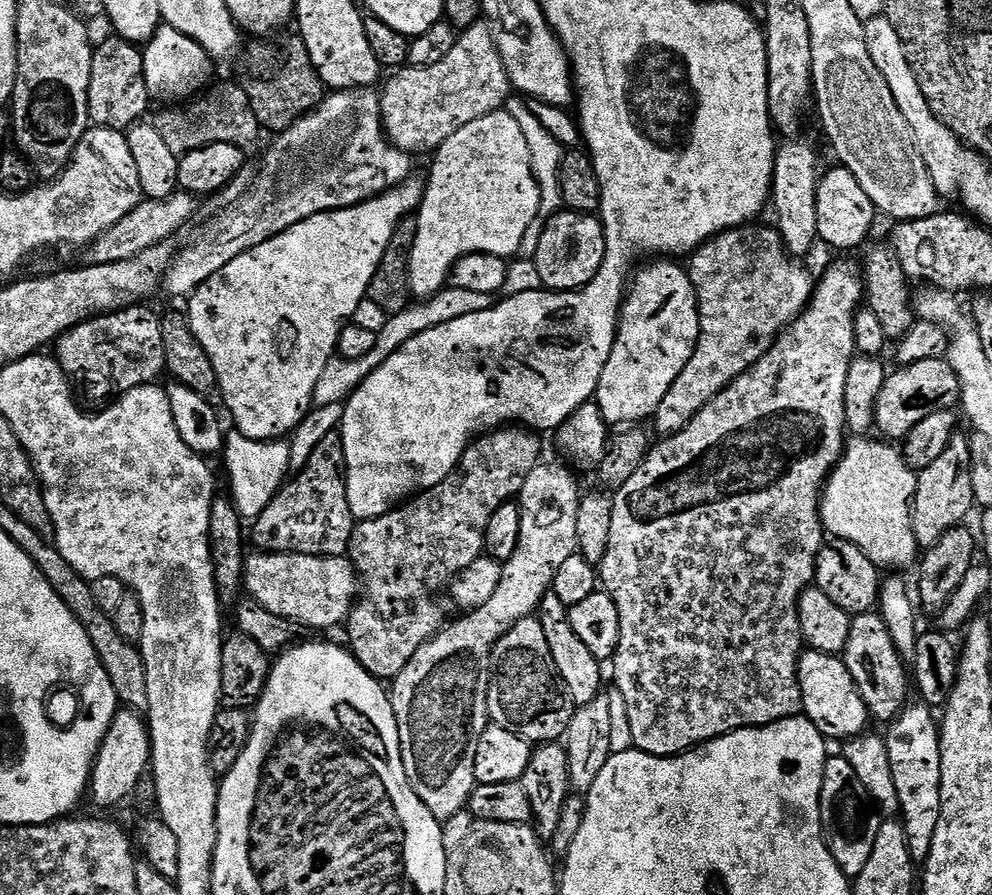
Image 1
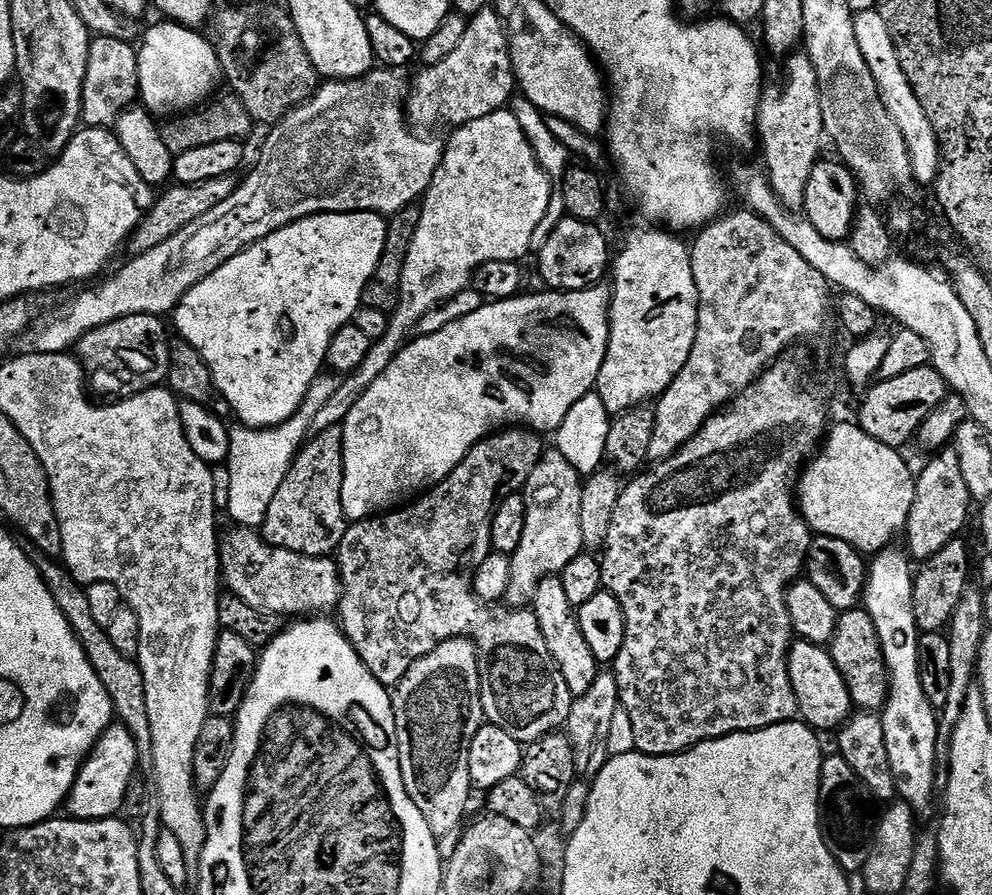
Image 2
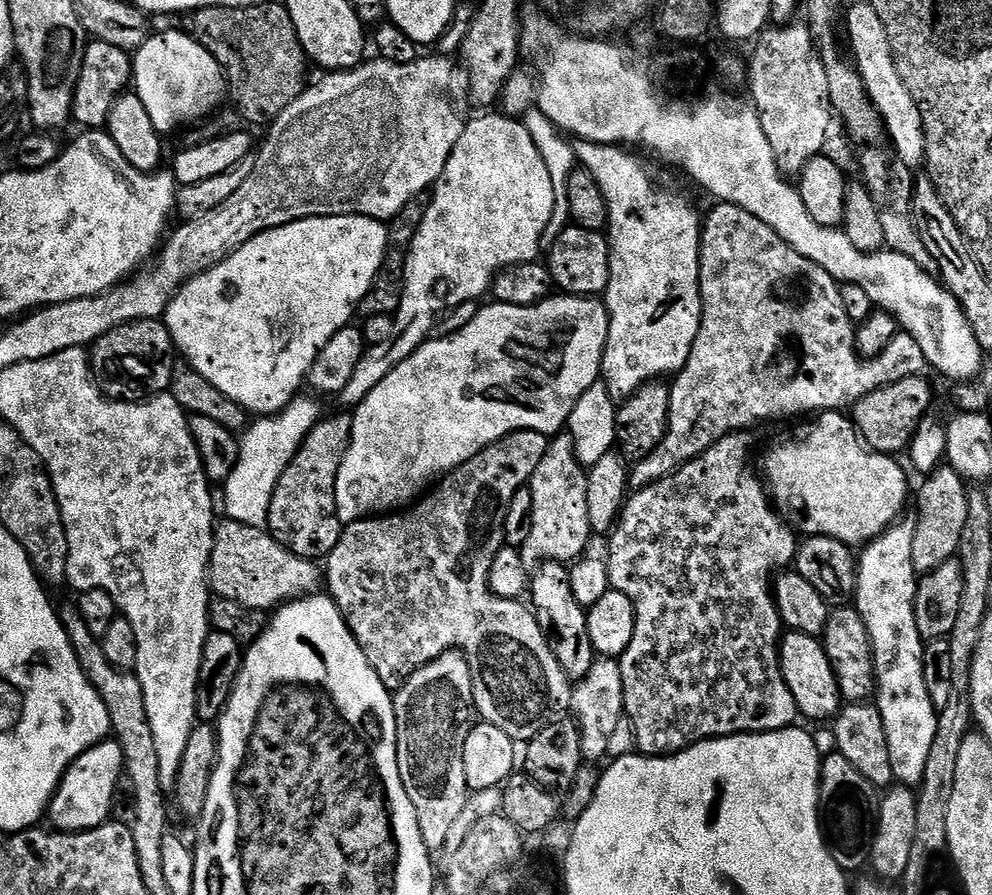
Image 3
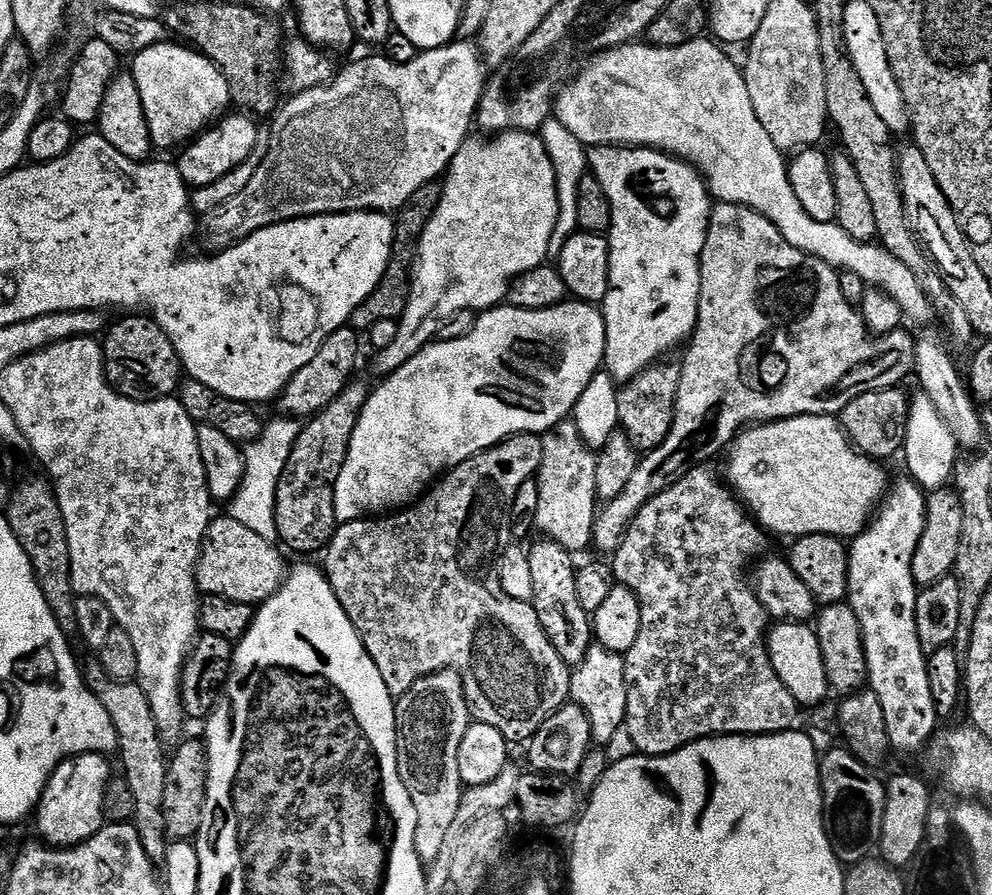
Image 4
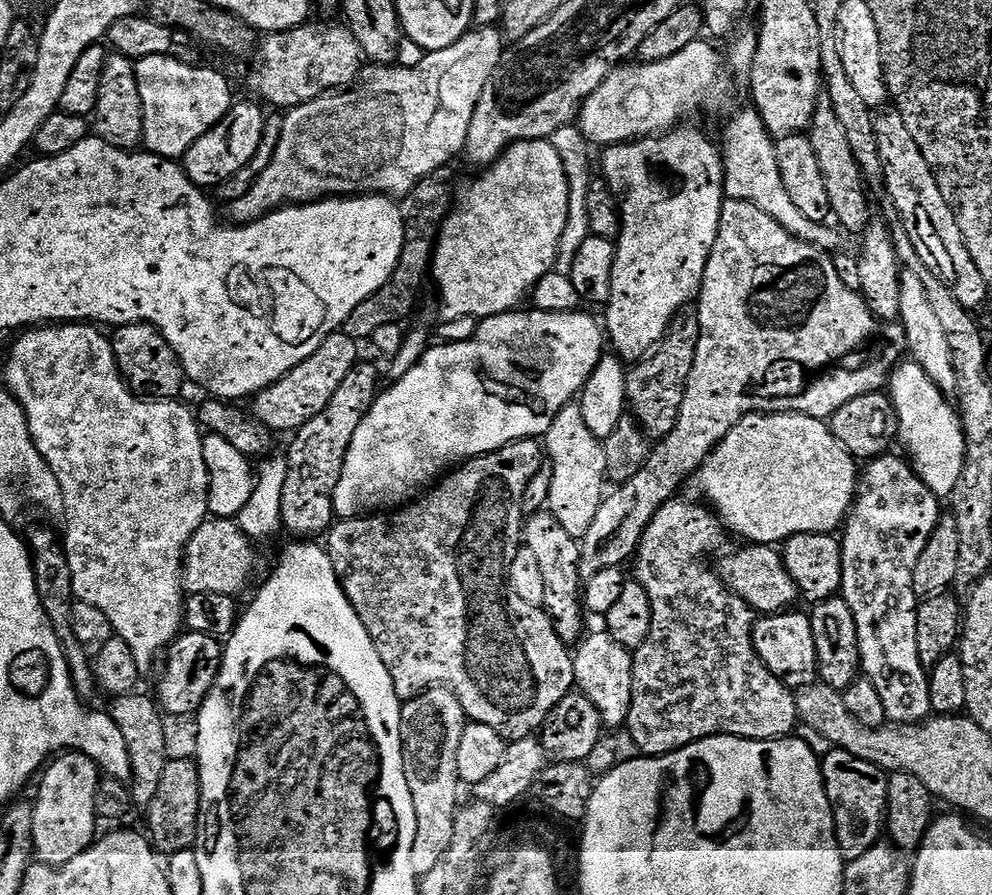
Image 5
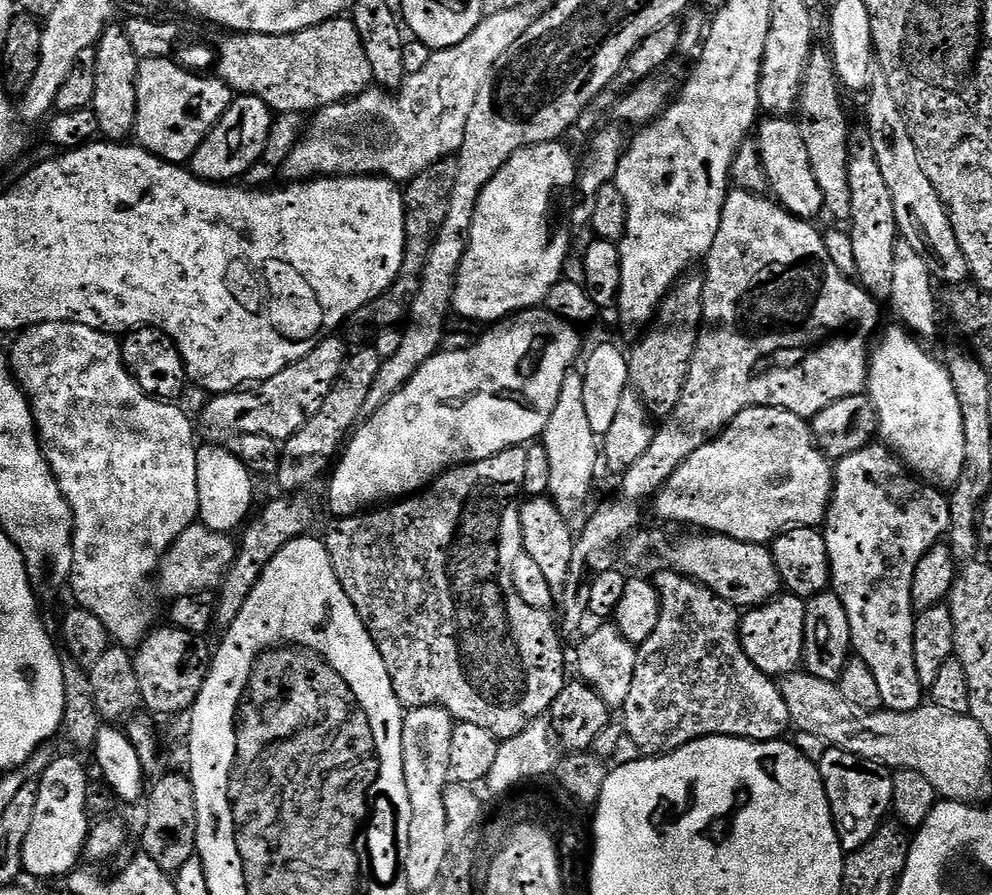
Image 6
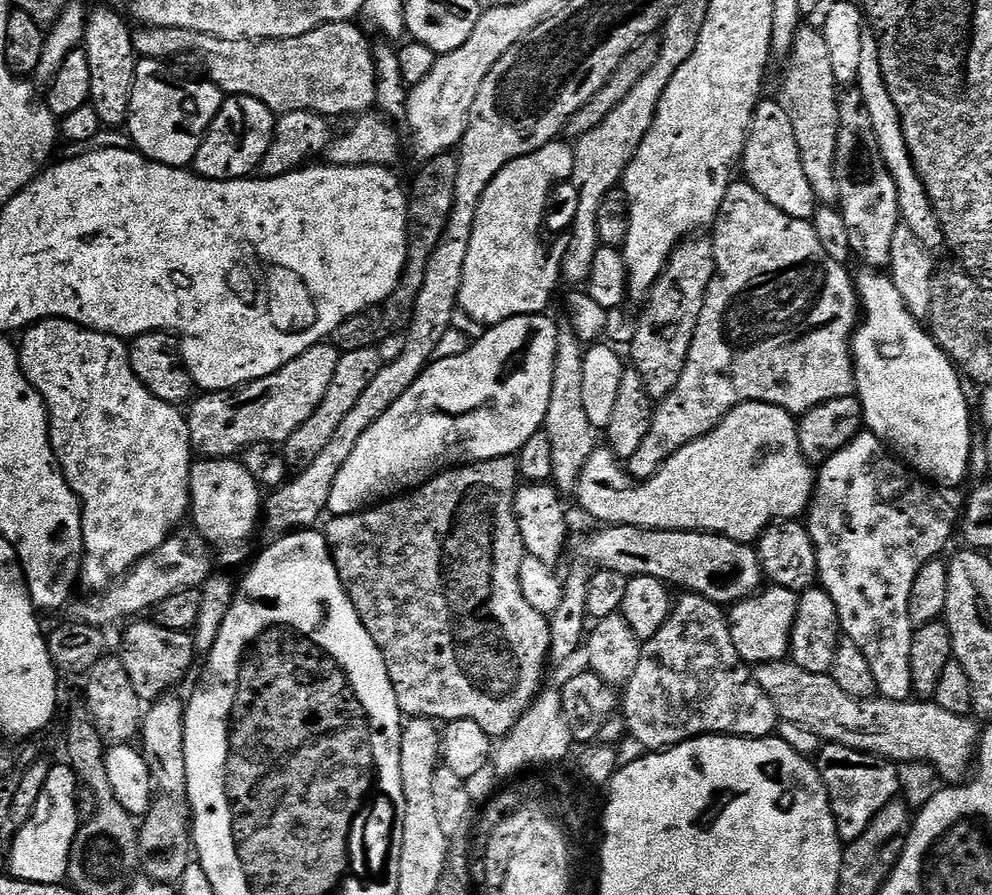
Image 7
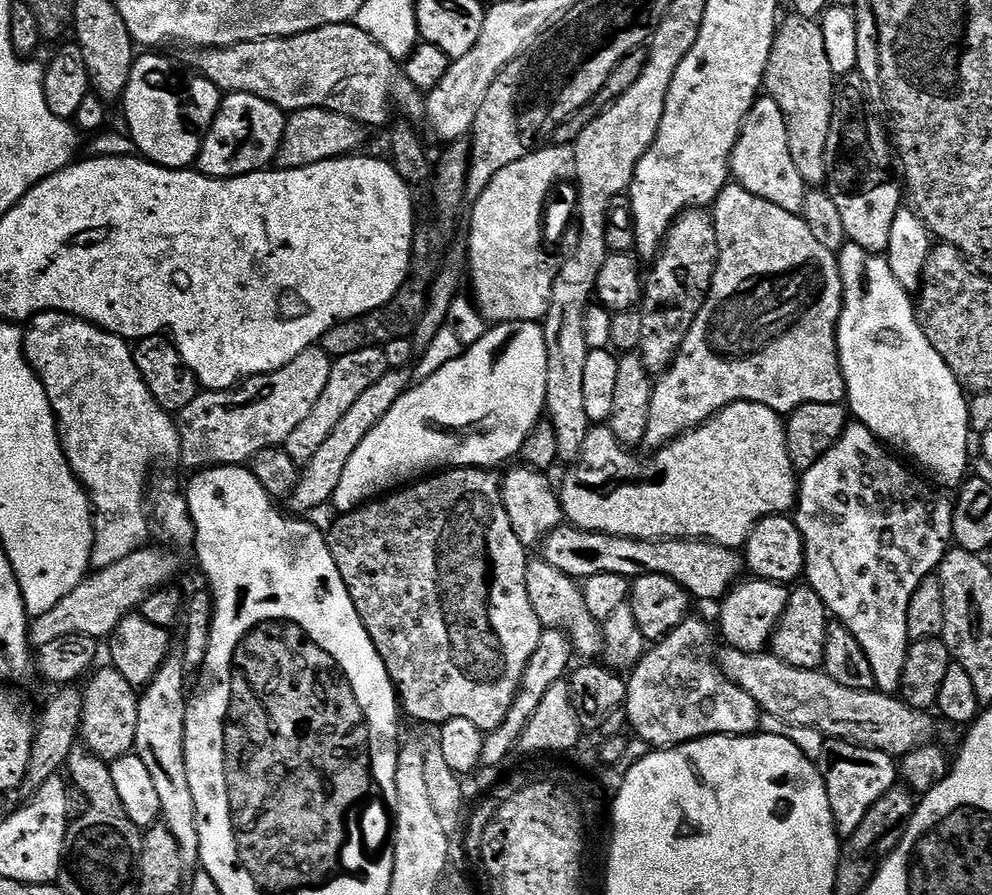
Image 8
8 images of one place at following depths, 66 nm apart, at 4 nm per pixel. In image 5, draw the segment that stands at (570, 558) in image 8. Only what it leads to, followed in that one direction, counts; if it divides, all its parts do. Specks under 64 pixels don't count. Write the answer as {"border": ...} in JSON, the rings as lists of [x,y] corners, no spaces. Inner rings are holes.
{"border":[[[745,543],[737,552],[725,551],[719,557],[718,575],[738,599],[744,600],[756,614],[779,614],[793,607],[795,600],[801,599],[790,570],[786,570],[783,555],[770,544]],[[728,552],[728,553],[727,553]],[[725,555],[725,556],[724,556]],[[724,556],[724,557],[723,557]]]}

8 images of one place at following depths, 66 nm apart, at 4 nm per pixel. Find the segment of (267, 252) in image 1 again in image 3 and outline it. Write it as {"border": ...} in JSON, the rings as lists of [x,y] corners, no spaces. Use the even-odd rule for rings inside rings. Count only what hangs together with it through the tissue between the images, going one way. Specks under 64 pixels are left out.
{"border":[[[315,216],[298,222],[290,222],[286,226],[278,226],[274,230],[266,230],[262,234],[250,238],[250,242],[243,244],[218,266],[186,281],[176,291],[173,300],[168,303],[162,319],[168,328],[168,333],[172,335],[175,351],[179,355],[181,352],[185,356],[181,357],[187,365],[197,371],[202,378],[206,378],[210,385],[216,387],[238,407],[244,408],[248,414],[255,414],[257,417],[275,416],[293,399],[301,395],[308,379],[308,372],[314,366],[314,358],[318,358],[318,354],[322,354],[322,346],[326,346],[326,342],[330,342],[330,338],[334,338],[334,334],[338,334],[338,330],[349,327],[353,323],[352,315],[354,317],[357,315],[362,298],[370,290],[370,286],[388,254],[389,247],[387,227],[381,221],[371,220],[365,216]]]}

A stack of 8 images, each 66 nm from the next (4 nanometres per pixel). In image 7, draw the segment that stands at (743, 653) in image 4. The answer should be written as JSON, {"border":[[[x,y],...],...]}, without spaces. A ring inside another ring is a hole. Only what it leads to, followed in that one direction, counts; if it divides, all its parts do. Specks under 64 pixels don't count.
{"border":[[[693,592],[681,597],[681,600],[679,597],[673,603],[672,612],[662,630],[658,630],[654,638],[643,641],[638,670],[634,670],[634,678],[630,678],[623,689],[622,715],[628,727],[628,735],[642,742],[646,750],[673,748],[676,744],[695,740],[698,736],[713,734],[746,736],[750,740],[773,735],[778,728],[776,707],[762,686],[758,686],[753,669],[743,663],[738,650],[734,650],[725,609]]]}

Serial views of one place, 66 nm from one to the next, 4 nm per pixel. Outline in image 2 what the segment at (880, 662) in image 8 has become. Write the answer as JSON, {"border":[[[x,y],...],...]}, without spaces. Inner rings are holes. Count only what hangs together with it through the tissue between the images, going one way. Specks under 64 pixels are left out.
{"border":[[[893,546],[885,548],[882,552],[877,552],[871,557],[868,564],[868,583],[864,585],[864,599],[862,606],[870,614],[870,618],[874,618],[874,630],[878,642],[882,646],[882,654],[884,655],[884,665],[888,670],[888,701],[885,702],[882,711],[879,713],[880,721],[882,722],[882,731],[886,738],[886,751],[890,758],[890,771],[894,774],[894,786],[896,787],[896,795],[903,803],[910,805],[912,811],[917,814],[923,814],[932,804],[932,799],[937,799],[938,789],[936,786],[936,755],[937,755],[937,741],[938,741],[938,726],[937,709],[932,707],[930,698],[926,698],[926,693],[922,690],[922,678],[918,678],[918,642],[922,635],[919,628],[916,626],[916,619],[914,618],[914,586],[912,585],[914,579],[914,564],[911,559],[903,551],[898,550],[899,547]]]}

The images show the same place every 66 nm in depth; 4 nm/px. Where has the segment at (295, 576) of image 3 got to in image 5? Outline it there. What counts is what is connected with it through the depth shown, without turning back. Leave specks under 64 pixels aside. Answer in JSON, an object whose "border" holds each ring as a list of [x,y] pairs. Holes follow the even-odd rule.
{"border":[[[209,518],[190,538],[184,547],[182,579],[185,593],[209,592],[223,596],[239,597],[252,580],[256,568],[256,552],[253,541],[248,538],[237,521],[232,518]]]}

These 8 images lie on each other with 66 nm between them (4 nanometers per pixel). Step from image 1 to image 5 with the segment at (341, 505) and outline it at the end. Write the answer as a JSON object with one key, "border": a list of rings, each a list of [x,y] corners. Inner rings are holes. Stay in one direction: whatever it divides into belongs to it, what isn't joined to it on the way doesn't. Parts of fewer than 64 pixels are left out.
{"border":[[[357,362],[354,370],[346,374],[334,398],[326,402],[326,410],[322,410],[322,414],[314,414],[314,418],[296,429],[291,437],[292,445],[286,453],[288,469],[281,494],[281,522],[283,531],[288,531],[292,538],[323,537],[334,523],[332,499],[342,474],[346,450],[350,450],[354,430],[358,430],[362,418],[366,418],[381,387],[381,369],[379,372],[374,365],[364,363]]]}

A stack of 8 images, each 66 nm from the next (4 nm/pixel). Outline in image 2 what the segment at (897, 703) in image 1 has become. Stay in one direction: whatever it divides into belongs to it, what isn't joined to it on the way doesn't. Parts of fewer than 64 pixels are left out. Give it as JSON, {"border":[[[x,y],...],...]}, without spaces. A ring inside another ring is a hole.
{"border":[[[863,606],[840,613],[830,651],[842,682],[846,682],[846,690],[850,690],[853,705],[865,712],[879,713],[888,701],[888,670],[874,630],[874,618],[870,618]]]}

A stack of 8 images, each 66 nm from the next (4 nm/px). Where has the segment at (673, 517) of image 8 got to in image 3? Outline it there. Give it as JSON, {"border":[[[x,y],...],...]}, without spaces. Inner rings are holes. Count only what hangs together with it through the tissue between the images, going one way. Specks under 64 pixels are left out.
{"border":[[[843,411],[821,412],[813,420],[816,421],[809,426],[808,433],[805,436],[800,436],[797,440],[788,440],[785,444],[774,445],[764,460],[764,472],[762,471],[762,476],[767,481],[766,487],[774,499],[775,507],[778,509],[780,515],[783,516],[784,523],[805,537],[825,536],[826,538],[834,538],[838,542],[849,546],[863,546],[871,542],[871,540],[877,540],[886,529],[891,528],[897,520],[901,519],[903,512],[900,511],[903,510],[904,503],[908,500],[908,476],[904,473],[903,466],[896,461],[899,459],[895,455],[872,451],[861,440],[859,432],[856,431],[855,424],[852,423],[851,419]]]}

